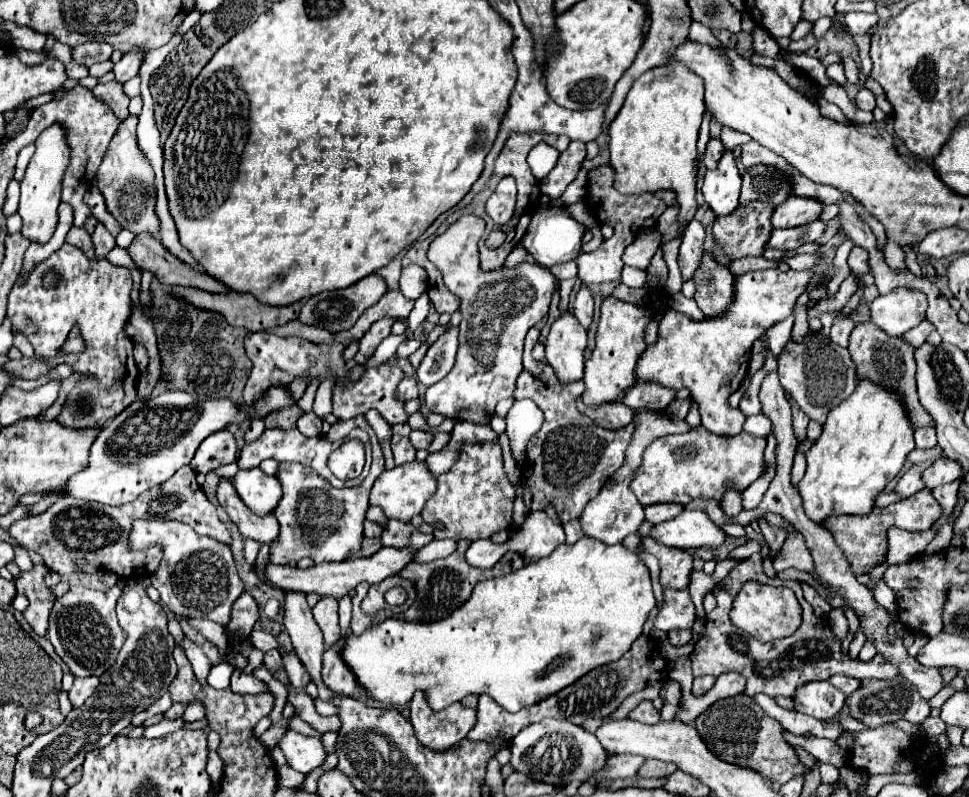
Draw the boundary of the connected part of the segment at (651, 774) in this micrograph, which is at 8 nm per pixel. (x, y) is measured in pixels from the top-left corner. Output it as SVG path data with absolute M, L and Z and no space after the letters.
M646 760L640 768L638 768L638 776L642 778L662 778L662 776L670 776L676 770L674 764L666 764L660 760Z

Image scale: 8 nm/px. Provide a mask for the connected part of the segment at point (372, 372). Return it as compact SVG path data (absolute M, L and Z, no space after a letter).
M380 364L376 368L366 368L362 378L354 384L348 384L348 380L334 380L334 386L332 386L334 416L340 418L340 420L348 420L348 418L354 418L358 414L368 412L370 408L376 408L388 424L406 422L408 414L404 412L404 404L398 402L396 396L394 396L394 390L396 390L396 386L402 378L404 378L404 372L398 368L398 364Z

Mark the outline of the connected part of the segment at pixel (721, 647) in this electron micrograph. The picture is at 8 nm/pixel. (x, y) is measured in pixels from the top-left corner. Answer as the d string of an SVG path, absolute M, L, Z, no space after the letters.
M759 553L754 554L748 560L742 560L738 566L734 566L734 570L714 588L714 596L718 600L718 606L706 616L706 630L704 636L696 642L694 652L690 654L692 660L692 674L694 676L720 676L724 672L740 672L746 678L746 694L754 696L754 694L766 694L766 696L792 696L796 692L798 686L812 682L812 680L828 680L834 674L846 674L858 680L876 680L876 678L896 678L898 669L892 664L888 664L888 660L884 660L884 656L876 654L870 662L862 662L862 660L852 660L844 650L840 640L834 636L828 620L824 618L816 618L812 606L804 600L802 596L802 588L798 582L784 582L784 586L792 588L798 602L802 604L804 610L804 622L802 626L788 638L776 640L776 642L768 642L762 644L756 638L750 638L750 634L740 632L732 622L730 622L730 608L732 602L736 598L736 594L740 592L742 584L748 580L756 580L761 584L774 587L782 586L783 580L778 577L767 577L762 569L762 558Z

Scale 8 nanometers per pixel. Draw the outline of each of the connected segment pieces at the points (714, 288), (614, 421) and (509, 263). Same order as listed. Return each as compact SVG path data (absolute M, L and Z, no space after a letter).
M704 250L702 262L696 268L692 280L696 284L696 304L704 312L704 316L716 316L728 308L734 298L730 270L716 262L710 250Z
M578 398L578 408L580 412L584 412L588 418L592 418L596 424L600 424L602 428L608 428L608 430L616 430L616 428L626 428L632 418L634 418L634 412L622 402L622 400L616 400L616 402L608 402L608 404L600 404L596 408L588 408L582 398Z
M518 244L518 246L508 254L504 266L506 266L506 268L514 268L514 266L524 264L524 262L528 262L528 264L536 264L536 260L532 260L532 256L526 252L526 248L524 248L522 244Z

